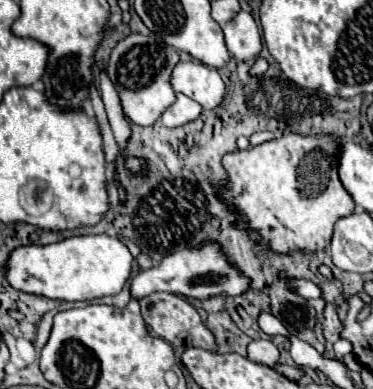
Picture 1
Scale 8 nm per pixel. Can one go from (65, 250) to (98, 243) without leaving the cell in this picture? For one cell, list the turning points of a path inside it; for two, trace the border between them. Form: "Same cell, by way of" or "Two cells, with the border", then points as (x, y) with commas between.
Same cell, by way of (81, 246)

